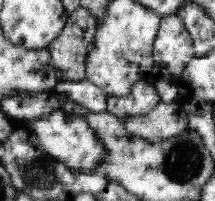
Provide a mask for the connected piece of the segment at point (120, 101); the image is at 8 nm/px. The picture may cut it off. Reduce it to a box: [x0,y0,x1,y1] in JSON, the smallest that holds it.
[106,81,160,122]

